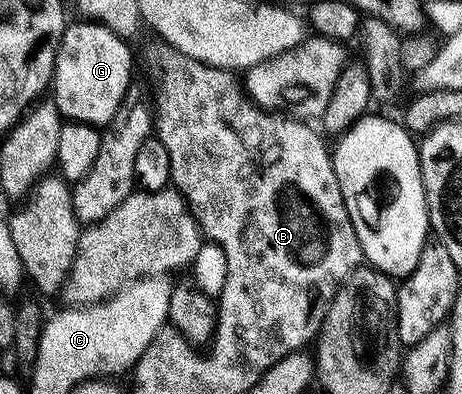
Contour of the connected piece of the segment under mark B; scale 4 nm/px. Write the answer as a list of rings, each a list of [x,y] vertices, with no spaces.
[[[155,39],[155,42],[144,51],[143,61],[147,65],[152,65],[159,76],[159,94],[156,97],[154,94],[153,97],[153,129],[159,141],[165,143],[165,151],[169,151],[170,184],[178,189],[187,201],[202,236],[210,244],[219,245],[221,251],[225,251],[227,273],[223,277],[223,292],[227,297],[239,297],[239,289],[231,289],[231,285],[255,285],[255,293],[259,293],[259,297],[267,293],[267,345],[271,345],[271,361],[277,363],[285,355],[300,352],[304,347],[310,346],[313,339],[318,338],[319,320],[326,314],[327,305],[333,300],[340,285],[363,261],[357,231],[353,231],[353,223],[349,219],[349,211],[341,195],[341,183],[337,183],[337,171],[331,162],[332,150],[319,138],[320,130],[310,129],[307,126],[310,124],[306,120],[283,111],[260,109],[247,96],[240,78],[238,81],[235,78],[238,76],[230,69],[218,69],[192,57],[186,57],[162,39]]]

